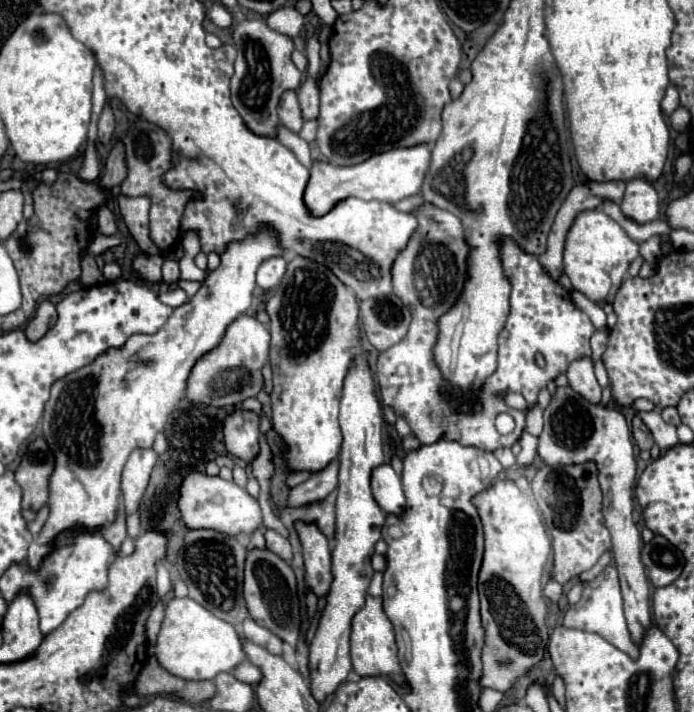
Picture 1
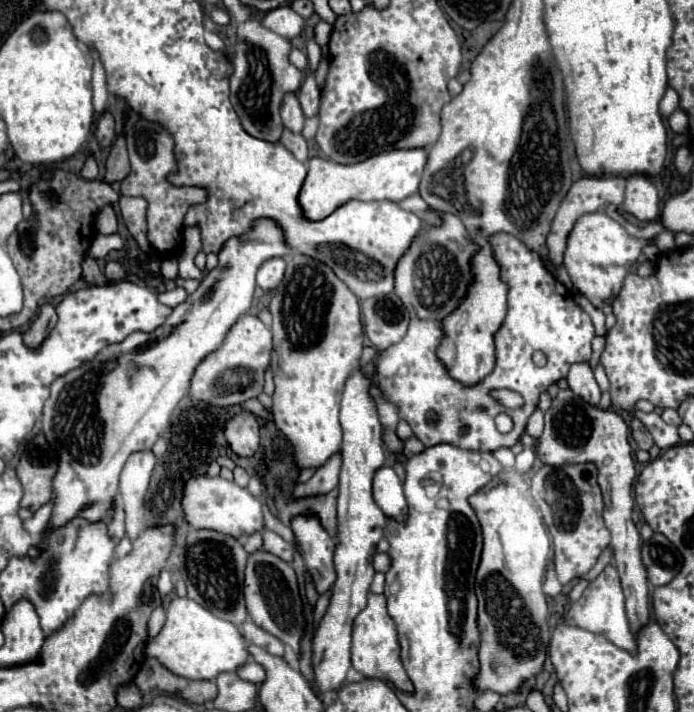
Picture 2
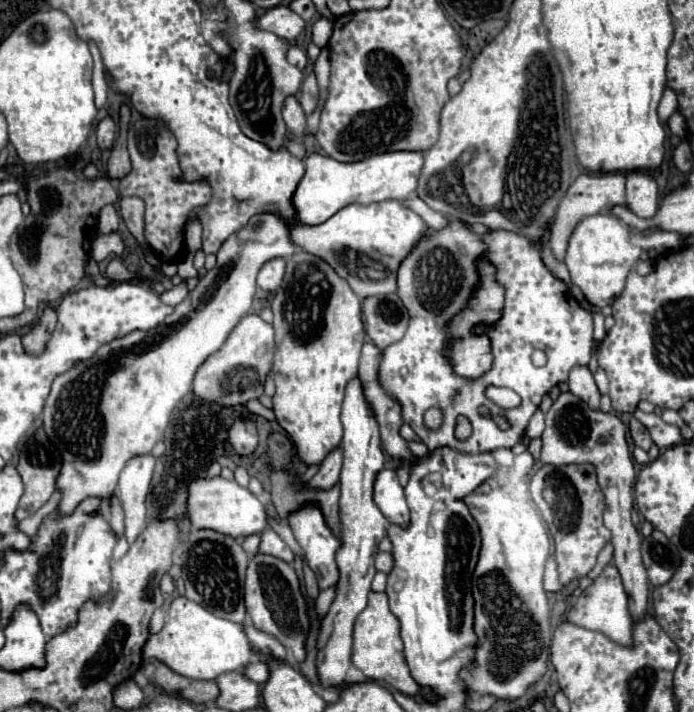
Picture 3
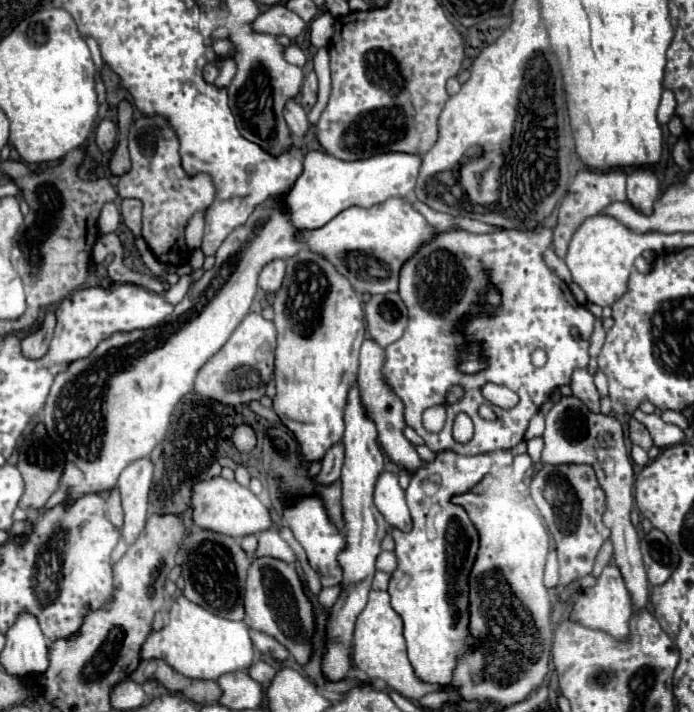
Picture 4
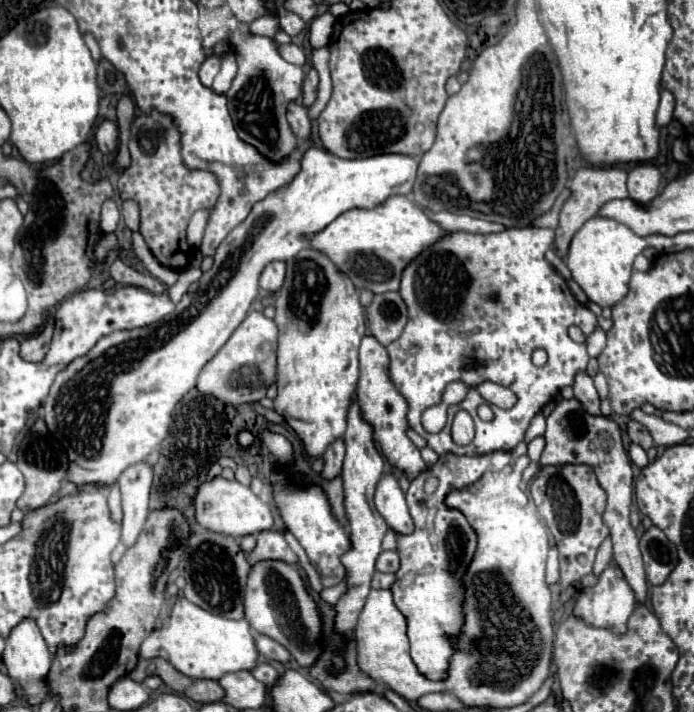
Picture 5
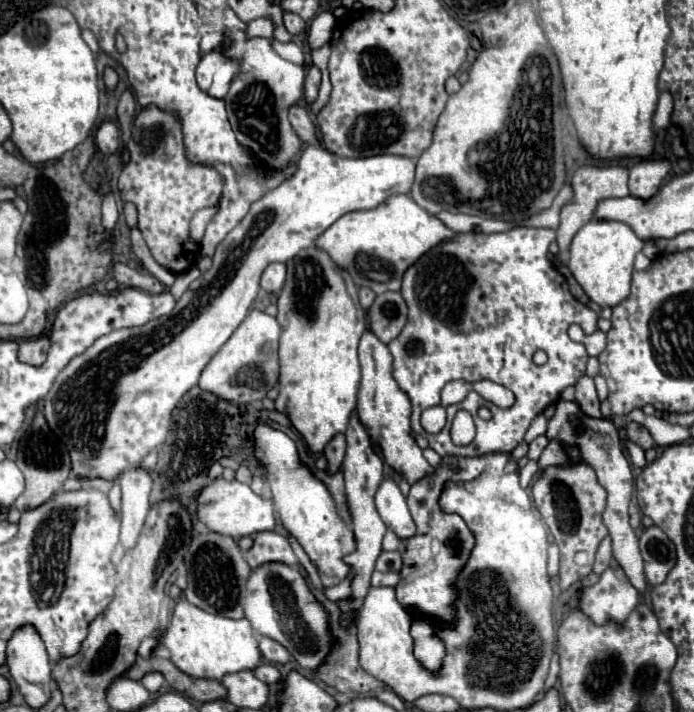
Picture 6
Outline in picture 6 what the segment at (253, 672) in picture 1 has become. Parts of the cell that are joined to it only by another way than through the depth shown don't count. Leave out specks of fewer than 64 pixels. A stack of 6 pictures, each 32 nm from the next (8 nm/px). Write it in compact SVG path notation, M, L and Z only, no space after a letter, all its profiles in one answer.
M264 662L264 664L260 664L256 670L254 670L254 674L260 678L260 680L264 680L266 684L274 684L274 682L278 682L282 676L280 676L280 670L274 666L274 664L268 664L268 662Z

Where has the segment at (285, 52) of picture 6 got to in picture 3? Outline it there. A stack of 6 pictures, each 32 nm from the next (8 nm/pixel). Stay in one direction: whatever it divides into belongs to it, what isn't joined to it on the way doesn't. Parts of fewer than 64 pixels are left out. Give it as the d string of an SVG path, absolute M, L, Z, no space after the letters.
M290 46L290 48L288 48L288 62L294 64L294 66L298 66L298 68L302 70L302 68L306 66L306 62L308 62L306 52L302 52L298 46Z

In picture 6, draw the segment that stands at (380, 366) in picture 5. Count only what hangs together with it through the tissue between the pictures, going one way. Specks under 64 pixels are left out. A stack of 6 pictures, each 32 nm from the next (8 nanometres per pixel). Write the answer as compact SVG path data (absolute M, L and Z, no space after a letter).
M370 330L364 332L358 344L358 356L362 366L362 382L358 392L358 420L368 430L372 440L378 440L380 450L384 454L386 464L400 472L408 484L420 482L424 476L430 476L434 472L434 466L428 464L428 460L422 456L422 448L416 444L410 428L410 412L412 404L408 400L408 394L400 390L392 376L392 354L384 342L378 340L378 336Z

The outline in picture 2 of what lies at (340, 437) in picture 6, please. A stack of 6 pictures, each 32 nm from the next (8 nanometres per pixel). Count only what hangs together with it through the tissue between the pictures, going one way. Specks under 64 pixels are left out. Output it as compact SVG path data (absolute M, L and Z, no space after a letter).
M334 454L326 460L324 466L320 466L316 470L316 474L306 482L306 484L298 484L294 490L296 498L302 496L310 496L310 494L326 494L332 488L336 488L338 484L338 474L340 474L340 466L342 466L342 458L340 454Z

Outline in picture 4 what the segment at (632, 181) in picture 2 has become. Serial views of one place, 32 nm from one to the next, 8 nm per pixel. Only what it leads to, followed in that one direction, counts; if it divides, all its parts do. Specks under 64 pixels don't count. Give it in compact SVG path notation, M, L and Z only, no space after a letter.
M640 166L628 174L626 190L628 190L628 200L632 202L632 206L644 214L650 214L652 206L658 198L660 182L652 168Z

